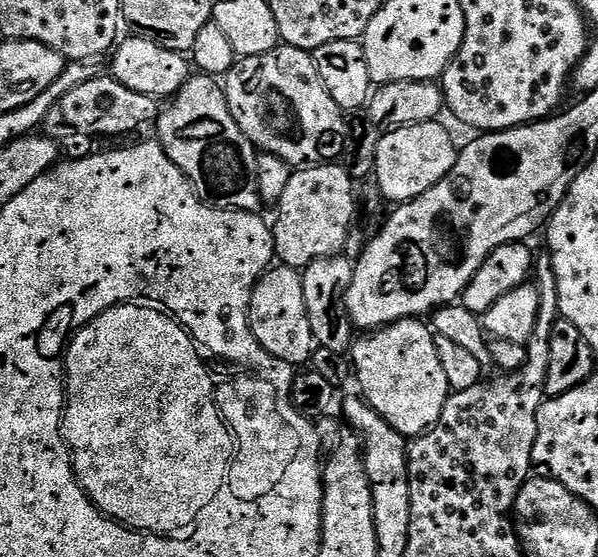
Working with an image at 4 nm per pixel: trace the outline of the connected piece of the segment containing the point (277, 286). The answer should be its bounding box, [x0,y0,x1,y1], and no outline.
[249,266,315,365]

